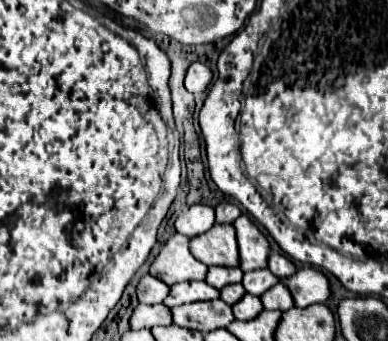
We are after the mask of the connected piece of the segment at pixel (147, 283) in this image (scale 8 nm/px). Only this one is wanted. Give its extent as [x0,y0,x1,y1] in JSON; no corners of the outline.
[137,275,169,305]

